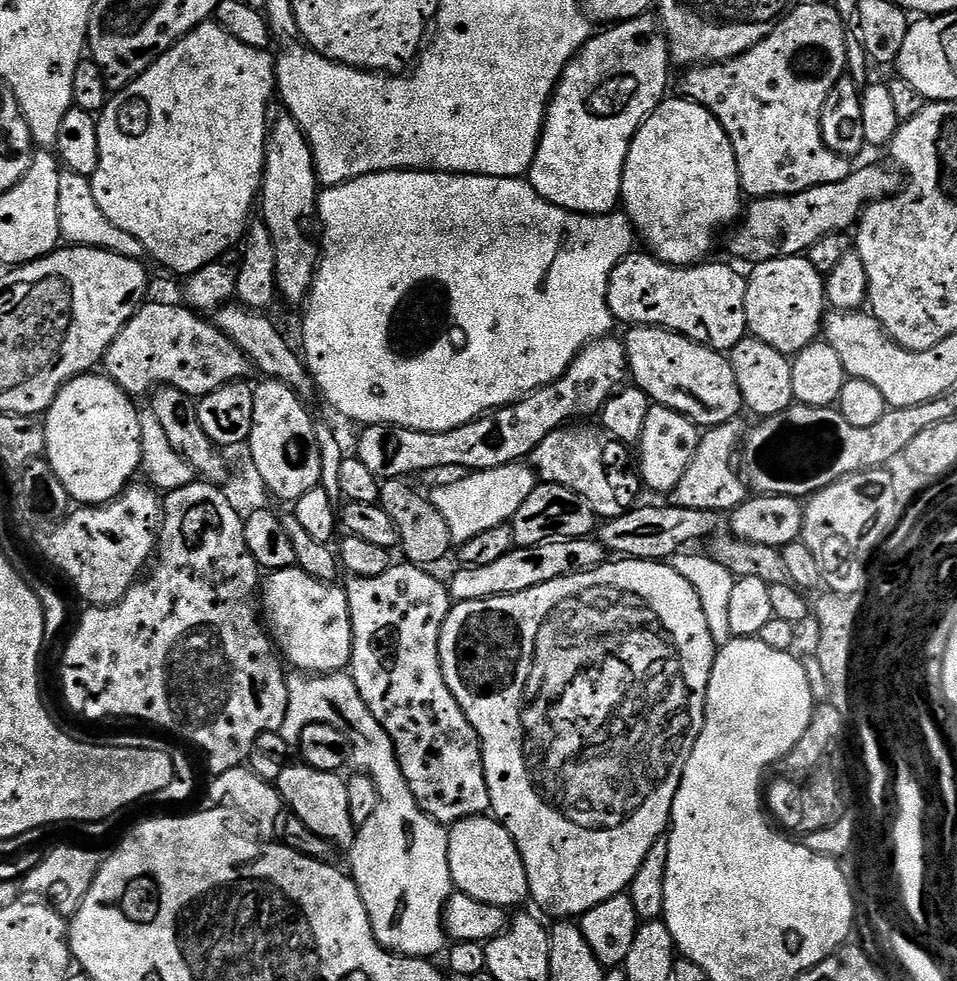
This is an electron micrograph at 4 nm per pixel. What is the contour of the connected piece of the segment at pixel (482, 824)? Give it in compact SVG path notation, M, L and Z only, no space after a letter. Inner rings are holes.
M491 815L471 816L451 825L448 828L448 853L450 854L450 874L455 891L465 892L478 902L486 902L490 906L498 906L505 910L516 910L512 908L518 907L523 900L529 899L526 866L522 862L522 854L504 825Z

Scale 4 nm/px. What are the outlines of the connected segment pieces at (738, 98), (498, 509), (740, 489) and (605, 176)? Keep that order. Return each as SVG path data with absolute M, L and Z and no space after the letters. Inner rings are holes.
M804 4L793 7L773 27L772 32L762 42L758 42L750 50L743 52L741 56L735 56L732 60L723 60L721 64L706 64L703 66L692 66L687 69L688 72L680 80L681 97L694 101L695 104L701 104L706 110L710 110L710 114L714 114L714 118L718 118L718 122L722 126L722 130L726 130L726 134L730 138L730 146L734 146L734 158L738 162L738 178L740 179L740 191L748 198L763 198L765 196L793 196L799 192L805 192L811 188L817 188L823 184L837 184L848 177L850 171L849 161L845 157L834 154L826 146L826 142L822 138L822 126L820 119L822 118L822 106L826 106L826 98L830 94L830 90L834 90L834 86L840 81L840 77L845 75L848 64L848 40L846 35L846 24L844 28L844 20L831 8L828 4Z
M524 462L509 464L506 469L508 484L483 484L476 480L473 484L448 484L445 488L436 488L430 492L432 505L446 518L446 526L450 526L450 534L457 545L474 538L477 532L492 530L500 524L508 524L510 518L530 498L536 488L538 477L535 471Z
M739 419L731 420L716 428L707 429L701 435L698 450L690 466L686 466L686 474L682 474L682 482L678 482L676 489L670 493L671 503L675 507L728 514L739 504L744 503L746 485L734 463L742 444L740 423Z
M651 15L637 16L635 20L625 20L613 23L605 32L597 31L592 39L587 40L580 52L566 66L566 70L556 83L552 92L552 98L548 104L547 117L544 120L543 134L540 136L539 148L535 152L534 162L528 175L529 184L540 196L546 198L551 204L558 205L562 209L570 209L571 212L586 213L588 215L600 215L613 211L620 202L621 176L624 173L625 158L628 157L629 146L646 117L652 113L658 105L666 99L664 91L668 88L668 68L670 69L670 57L668 55L668 41L664 39L664 33L658 27Z

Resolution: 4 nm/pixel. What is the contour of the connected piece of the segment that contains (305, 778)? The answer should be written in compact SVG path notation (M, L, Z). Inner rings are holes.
M292 762L282 770L274 783L280 791L280 797L284 799L287 811L295 819L302 821L330 846L336 847L337 844L344 850L351 849L356 840L358 825L350 818L350 797L346 795L348 782L340 772L314 770L306 763Z

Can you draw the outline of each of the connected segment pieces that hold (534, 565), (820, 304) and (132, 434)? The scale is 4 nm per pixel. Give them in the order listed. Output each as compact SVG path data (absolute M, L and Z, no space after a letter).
M599 539L548 540L544 544L529 548L513 547L511 552L503 554L502 558L490 562L489 565L474 564L458 567L452 580L450 579L450 591L453 601L456 602L518 594L522 590L542 586L542 582L554 582L554 578L589 572L591 568L599 568L605 560L606 549Z
M807 255L780 256L755 265L746 279L747 335L774 346L784 356L795 357L806 346L817 343L826 319L825 273L808 261Z
M85 374L68 380L54 402L43 413L42 423L46 443L44 456L58 480L77 505L95 506L108 504L133 483L132 475L141 471L140 466L140 413L137 401L124 392L106 374Z

